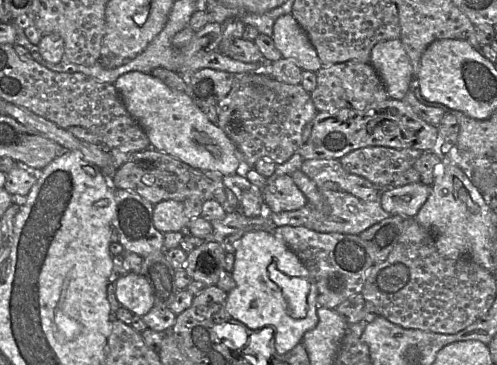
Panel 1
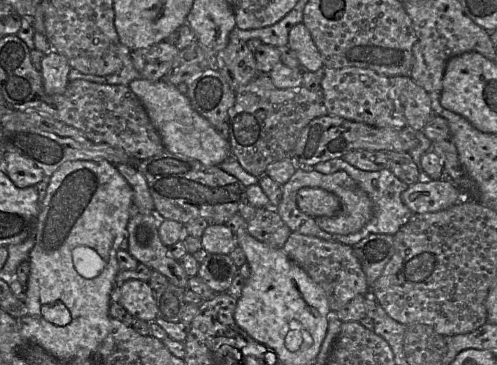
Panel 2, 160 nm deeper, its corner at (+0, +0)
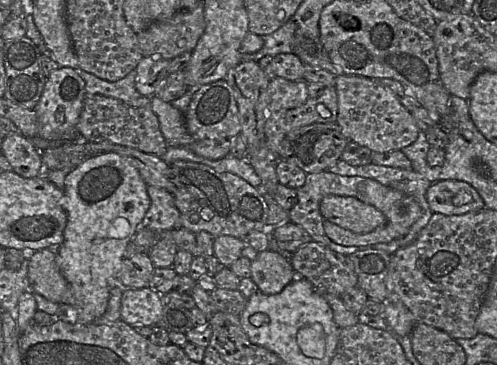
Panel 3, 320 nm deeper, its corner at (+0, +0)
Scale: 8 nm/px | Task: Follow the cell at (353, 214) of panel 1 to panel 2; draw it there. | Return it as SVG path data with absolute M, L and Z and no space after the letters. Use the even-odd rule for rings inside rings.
M335 158L325 161L316 164L313 168L314 170L323 174L332 174L337 171L346 172L371 198L373 203L373 217L360 231L352 234L342 235L329 233L323 229L315 229L312 225L312 223L316 223L315 219L312 216L304 215L303 213L300 214L294 207L294 211L292 212L287 212L285 214L282 212L281 219L285 222L286 225L288 223L305 223L306 227L299 227L299 230L296 230L297 233L354 246L360 240L366 238L370 234L390 234L394 236L399 231L399 229L409 221L412 215L414 215L414 213L403 203L401 198L403 192L408 189L409 185L398 179L390 169L383 169L380 171L363 171L352 166L343 158Z

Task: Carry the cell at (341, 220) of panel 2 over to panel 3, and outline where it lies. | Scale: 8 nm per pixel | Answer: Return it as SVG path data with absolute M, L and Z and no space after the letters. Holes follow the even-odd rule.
M322 171L322 172L318 172L318 173L308 173L306 176L305 184L302 187L297 189L297 203L288 211L289 214L292 213L292 221L290 221L290 222L293 224L300 222L302 227L304 227L304 225L306 226L307 219L306 220L304 219L304 215L306 215L305 213L307 213L306 211L308 211L308 213L311 213L311 215L313 216L313 217L311 217L312 219L320 219L320 225L322 225L322 229L319 229L319 232L320 233L322 232L323 236L327 240L329 240L333 244L337 245L337 246L335 246L335 251L340 254L344 254L346 256L349 256L349 255L361 250L362 248L360 248L359 246L343 246L343 245L337 244L336 242L332 241L326 235L324 229L325 229L325 227L330 226L329 225L330 222L325 220L323 218L323 216L321 215L320 202L327 195L339 195L339 196L354 197L364 203L374 206L375 208L380 210L385 215L386 223L384 225L376 228L375 230L373 230L372 232L369 232L369 233L365 233L365 234L358 234L357 233L357 235L363 235L360 237L360 239L365 239L365 241L392 241L394 239L403 237L409 232L412 225L422 215L422 208L412 197L408 196L407 194L405 194L399 190L395 190L390 187L384 186L376 180L373 180L370 178L364 178L361 176L341 176L341 175L337 175L337 174L329 172L329 171Z

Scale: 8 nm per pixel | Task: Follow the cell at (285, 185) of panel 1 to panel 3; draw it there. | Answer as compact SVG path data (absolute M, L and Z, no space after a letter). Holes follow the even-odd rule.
M325 196L320 212L325 220L358 234L372 232L386 223L380 210L349 196Z

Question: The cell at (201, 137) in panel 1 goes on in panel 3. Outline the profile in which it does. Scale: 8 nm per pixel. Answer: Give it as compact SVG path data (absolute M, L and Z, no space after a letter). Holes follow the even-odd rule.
M157 95L150 97L151 107L156 114L161 132L170 147L190 147L192 137L185 121L185 113Z

